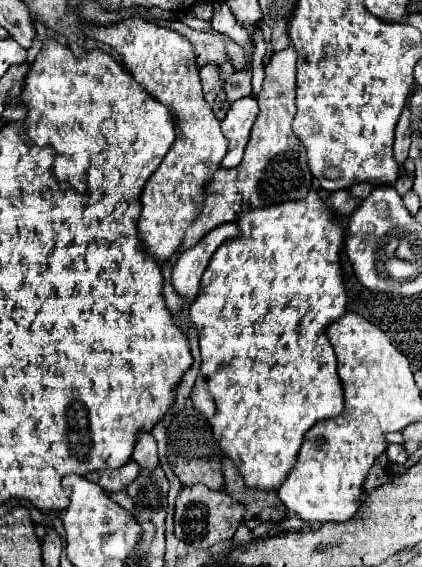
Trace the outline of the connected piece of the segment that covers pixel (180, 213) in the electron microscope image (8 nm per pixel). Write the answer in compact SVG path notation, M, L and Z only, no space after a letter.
M129 16L111 26L87 22L83 32L87 38L115 48L135 80L147 88L155 100L165 104L173 116L175 142L165 154L161 166L145 182L141 194L141 218L137 224L145 250L163 264L173 258L181 246L185 228L203 208L205 182L219 168L221 158L227 152L227 138L223 136L221 124L211 106L203 98L199 68L195 64L195 48L185 36L147 22L143 16Z

